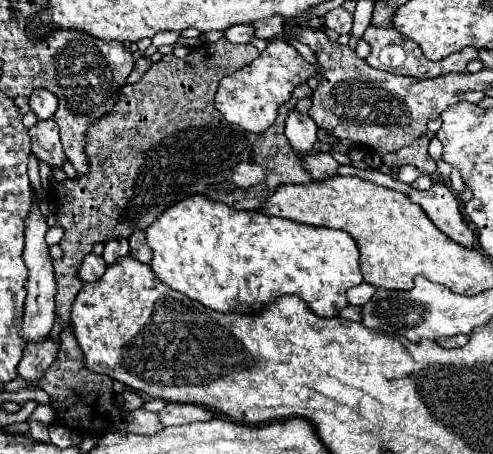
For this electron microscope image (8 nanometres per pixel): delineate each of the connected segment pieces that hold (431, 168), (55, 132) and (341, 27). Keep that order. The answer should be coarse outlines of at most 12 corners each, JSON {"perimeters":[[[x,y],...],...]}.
{"perimeters":[[[429,139],[389,153],[389,167],[413,165],[423,175],[435,175],[435,161],[427,153]],[[55,119],[29,129],[39,161],[63,167],[65,153]],[[342,7],[325,15],[325,27],[349,34],[353,16]]]}

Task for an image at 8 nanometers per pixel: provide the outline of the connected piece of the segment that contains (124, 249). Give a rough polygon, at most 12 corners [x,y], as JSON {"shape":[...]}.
{"shape":[[127,239],[105,243],[103,259],[113,265],[119,257],[129,255]]}

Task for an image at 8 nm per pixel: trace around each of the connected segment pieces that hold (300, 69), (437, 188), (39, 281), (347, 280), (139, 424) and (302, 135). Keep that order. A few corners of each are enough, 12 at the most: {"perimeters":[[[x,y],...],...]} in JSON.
{"perimeters":[[[271,39],[251,65],[221,81],[229,123],[263,133],[309,77],[289,41]],[[381,171],[359,177],[405,193],[423,207],[433,225],[463,247],[473,231],[463,221],[459,199],[437,181],[417,191]],[[33,201],[25,219],[23,337],[43,341],[55,319],[57,283],[47,225]],[[193,195],[147,227],[151,269],[221,313],[285,293],[339,317],[349,233]],[[73,331],[39,379],[53,425],[81,435],[155,435],[159,415],[121,411],[113,381],[85,371]],[[293,109],[285,119],[285,137],[297,153],[317,143],[317,125]]]}

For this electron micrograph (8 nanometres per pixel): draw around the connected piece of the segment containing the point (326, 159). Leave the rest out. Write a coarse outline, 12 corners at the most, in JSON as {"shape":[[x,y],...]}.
{"shape":[[331,153],[305,155],[307,173],[317,181],[335,175]]}

